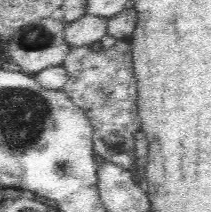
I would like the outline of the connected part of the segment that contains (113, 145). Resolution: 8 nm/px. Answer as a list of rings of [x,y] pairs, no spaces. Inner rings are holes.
[[[118,40],[112,49],[88,45],[71,47],[61,65],[67,71],[63,91],[76,107],[84,111],[94,128],[93,148],[96,156],[132,171],[136,161],[135,133],[141,130],[141,119],[136,103],[137,79],[128,40]]]

